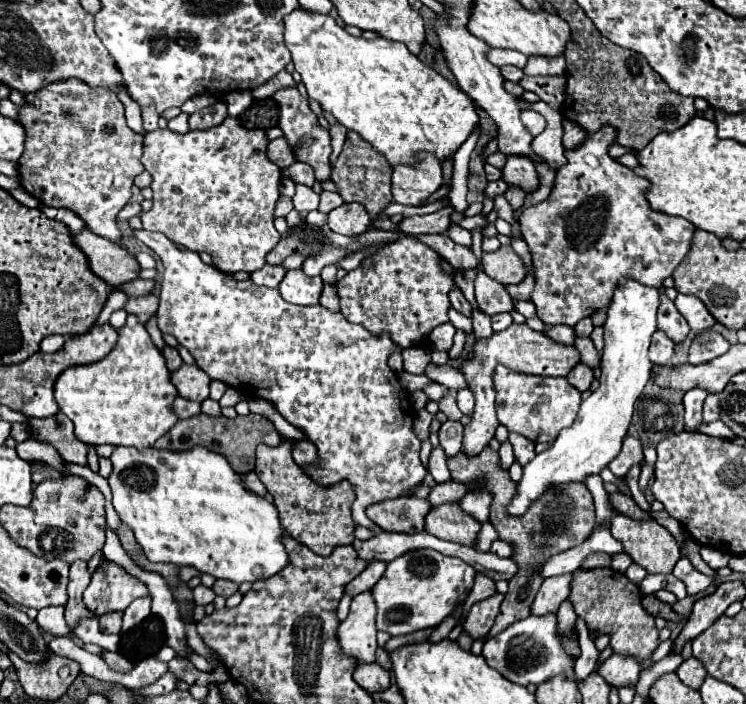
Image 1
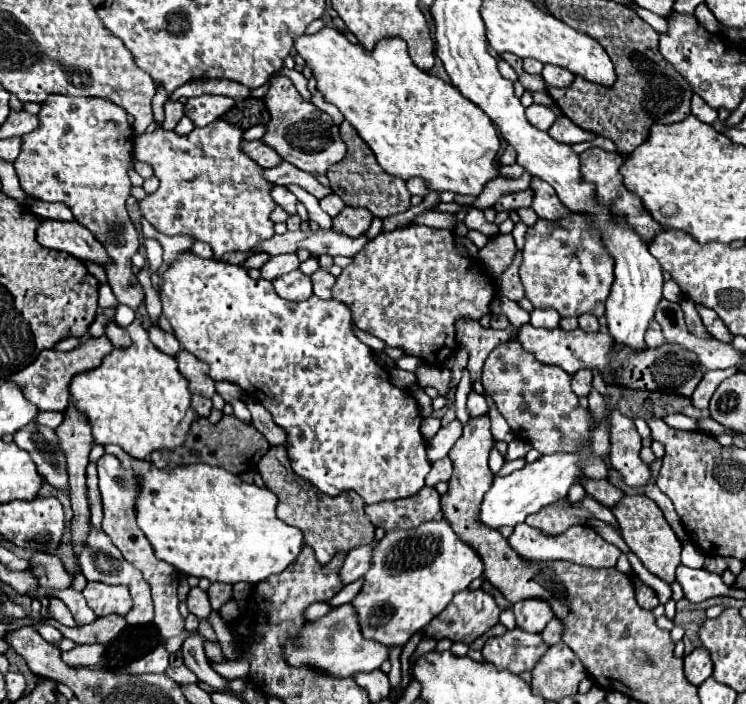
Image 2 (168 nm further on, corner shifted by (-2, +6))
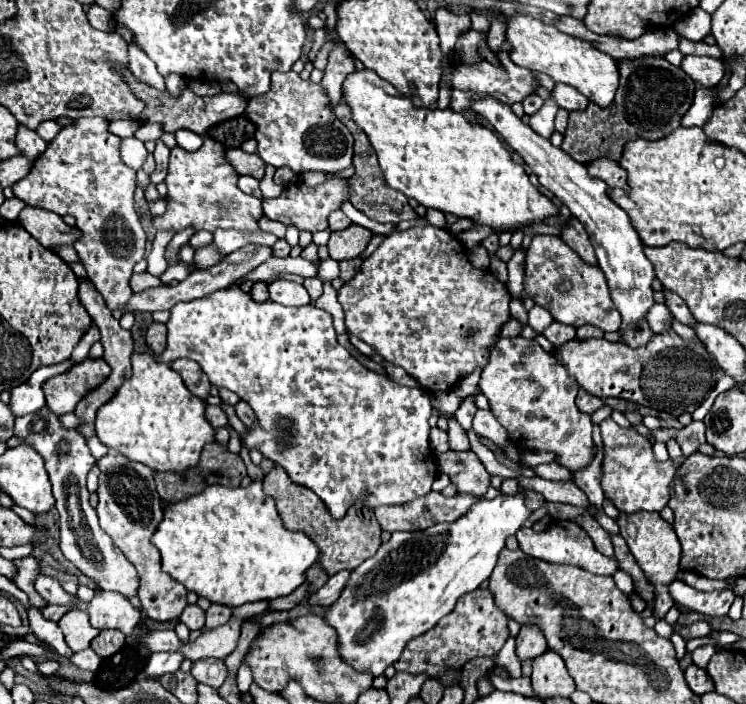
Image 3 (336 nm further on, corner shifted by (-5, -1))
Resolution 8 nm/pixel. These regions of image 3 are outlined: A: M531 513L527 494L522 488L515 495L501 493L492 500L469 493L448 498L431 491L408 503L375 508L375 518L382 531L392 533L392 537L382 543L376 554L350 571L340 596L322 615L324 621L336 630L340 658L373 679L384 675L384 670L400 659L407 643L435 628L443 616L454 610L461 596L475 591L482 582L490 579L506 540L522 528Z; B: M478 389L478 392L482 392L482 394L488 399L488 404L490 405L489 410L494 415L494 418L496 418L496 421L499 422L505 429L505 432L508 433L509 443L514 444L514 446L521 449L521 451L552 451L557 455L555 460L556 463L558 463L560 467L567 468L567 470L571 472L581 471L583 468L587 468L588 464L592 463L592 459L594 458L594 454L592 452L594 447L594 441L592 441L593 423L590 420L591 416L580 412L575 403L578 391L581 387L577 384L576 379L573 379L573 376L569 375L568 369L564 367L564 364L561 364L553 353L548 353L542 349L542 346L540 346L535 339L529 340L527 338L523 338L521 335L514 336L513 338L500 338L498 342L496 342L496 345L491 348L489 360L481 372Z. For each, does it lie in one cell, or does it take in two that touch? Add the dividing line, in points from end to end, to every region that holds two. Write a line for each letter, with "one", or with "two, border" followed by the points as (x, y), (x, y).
A: two, border (481, 497), (457, 519), (437, 522), (424, 529), (415, 531), (398, 530), (392, 533)
B: one

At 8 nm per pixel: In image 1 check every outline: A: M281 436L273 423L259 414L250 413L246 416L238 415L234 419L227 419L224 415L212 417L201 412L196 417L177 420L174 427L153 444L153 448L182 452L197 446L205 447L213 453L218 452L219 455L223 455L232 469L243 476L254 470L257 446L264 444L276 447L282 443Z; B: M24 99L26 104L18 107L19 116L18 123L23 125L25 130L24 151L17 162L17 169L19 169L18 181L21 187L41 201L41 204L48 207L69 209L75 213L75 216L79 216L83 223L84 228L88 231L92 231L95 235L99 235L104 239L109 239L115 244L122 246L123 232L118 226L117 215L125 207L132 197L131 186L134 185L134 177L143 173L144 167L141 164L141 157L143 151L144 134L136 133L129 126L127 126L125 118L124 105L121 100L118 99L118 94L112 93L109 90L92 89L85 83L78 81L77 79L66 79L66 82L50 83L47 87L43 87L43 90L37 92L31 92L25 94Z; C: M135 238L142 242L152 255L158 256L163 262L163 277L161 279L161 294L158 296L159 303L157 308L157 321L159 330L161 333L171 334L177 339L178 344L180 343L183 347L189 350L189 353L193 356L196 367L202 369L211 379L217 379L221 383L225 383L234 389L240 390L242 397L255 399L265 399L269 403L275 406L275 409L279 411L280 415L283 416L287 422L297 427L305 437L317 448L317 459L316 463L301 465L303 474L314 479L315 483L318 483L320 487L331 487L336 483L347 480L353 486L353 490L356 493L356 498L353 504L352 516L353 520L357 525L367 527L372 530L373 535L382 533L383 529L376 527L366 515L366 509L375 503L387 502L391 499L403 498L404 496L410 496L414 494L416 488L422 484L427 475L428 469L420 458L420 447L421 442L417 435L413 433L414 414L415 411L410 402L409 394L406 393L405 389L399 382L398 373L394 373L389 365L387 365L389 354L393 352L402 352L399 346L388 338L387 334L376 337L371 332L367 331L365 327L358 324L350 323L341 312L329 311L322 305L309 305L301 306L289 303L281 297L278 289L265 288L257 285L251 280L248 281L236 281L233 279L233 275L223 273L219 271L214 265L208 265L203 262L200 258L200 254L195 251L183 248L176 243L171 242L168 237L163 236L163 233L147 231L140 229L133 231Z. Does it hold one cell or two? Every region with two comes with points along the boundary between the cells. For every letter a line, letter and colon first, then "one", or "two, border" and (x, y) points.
A: one
B: one
C: one

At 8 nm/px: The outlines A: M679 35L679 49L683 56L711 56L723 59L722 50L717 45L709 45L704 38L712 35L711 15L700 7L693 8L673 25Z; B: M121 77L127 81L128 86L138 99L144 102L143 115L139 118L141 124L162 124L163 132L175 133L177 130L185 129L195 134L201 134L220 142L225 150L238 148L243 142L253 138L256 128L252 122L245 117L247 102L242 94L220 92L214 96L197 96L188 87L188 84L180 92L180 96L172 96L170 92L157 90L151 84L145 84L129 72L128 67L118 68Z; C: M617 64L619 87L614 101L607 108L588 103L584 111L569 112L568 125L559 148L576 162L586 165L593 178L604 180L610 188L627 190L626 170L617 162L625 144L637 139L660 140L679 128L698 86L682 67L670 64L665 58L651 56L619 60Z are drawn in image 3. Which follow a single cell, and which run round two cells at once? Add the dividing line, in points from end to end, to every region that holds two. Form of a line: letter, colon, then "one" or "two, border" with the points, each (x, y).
A: two, border (679, 37), (685, 37), (692, 41), (703, 41)
B: two, border (243, 114), (217, 122), (204, 133), (205, 135)
C: two, border (616, 161), (608, 157), (598, 157), (586, 165)

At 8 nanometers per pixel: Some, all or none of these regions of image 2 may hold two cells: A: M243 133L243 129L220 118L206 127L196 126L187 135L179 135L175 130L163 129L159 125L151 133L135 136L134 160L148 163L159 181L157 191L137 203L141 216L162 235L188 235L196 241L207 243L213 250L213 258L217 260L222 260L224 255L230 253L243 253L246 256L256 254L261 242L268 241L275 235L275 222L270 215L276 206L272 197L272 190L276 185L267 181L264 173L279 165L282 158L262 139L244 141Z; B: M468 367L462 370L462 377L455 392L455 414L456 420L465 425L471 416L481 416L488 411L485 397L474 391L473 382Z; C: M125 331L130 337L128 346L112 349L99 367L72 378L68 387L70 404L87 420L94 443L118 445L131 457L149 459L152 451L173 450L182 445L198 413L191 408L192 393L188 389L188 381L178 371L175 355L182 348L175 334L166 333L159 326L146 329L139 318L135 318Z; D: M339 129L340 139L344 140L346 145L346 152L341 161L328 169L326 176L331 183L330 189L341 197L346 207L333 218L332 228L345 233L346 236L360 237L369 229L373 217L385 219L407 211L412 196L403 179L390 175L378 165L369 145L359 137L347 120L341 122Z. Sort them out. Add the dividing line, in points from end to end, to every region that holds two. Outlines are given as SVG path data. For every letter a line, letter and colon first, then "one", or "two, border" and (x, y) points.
A: two, border (244, 141), (241, 144), (242, 150), (264, 170)
B: two, border (472, 389), (467, 394), (468, 396), (465, 401), (466, 410), (470, 416)
C: two, border (148, 329), (148, 338), (160, 350), (174, 357)
D: two, border (345, 205), (361, 206), (374, 216)

